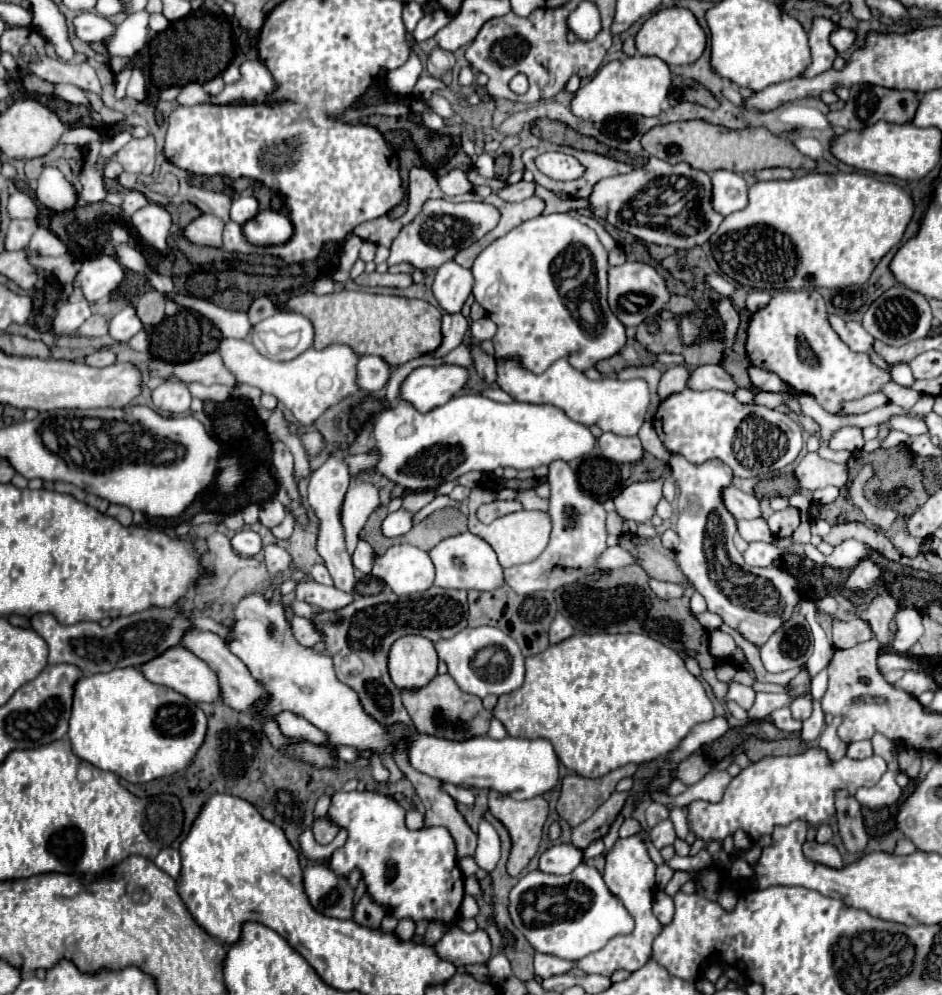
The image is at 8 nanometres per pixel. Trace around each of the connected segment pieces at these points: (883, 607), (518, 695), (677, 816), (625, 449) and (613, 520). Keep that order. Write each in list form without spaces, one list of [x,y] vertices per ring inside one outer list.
[[[873,598],[867,604],[867,608],[857,612],[855,616],[865,620],[871,626],[873,636],[881,646],[889,646],[895,638],[895,630],[891,630],[889,624],[897,610],[899,610],[899,604],[895,598]]]
[[[575,634],[555,646],[549,646],[545,652],[537,654],[537,656],[529,656],[525,660],[525,682],[519,690],[505,694],[499,698],[493,716],[497,720],[501,720],[501,724],[507,728],[509,736],[515,738],[547,738],[553,748],[557,758],[565,764],[565,768],[577,772],[579,776],[585,778],[601,778],[607,772],[625,766],[625,764],[643,764],[643,762],[651,762],[655,758],[667,756],[671,754],[679,742],[691,732],[693,726],[701,724],[701,722],[709,722],[713,720],[713,704],[705,694],[703,684],[685,668],[681,656],[677,652],[673,652],[673,648],[665,648],[665,644],[657,644],[657,640],[649,640],[649,636],[641,636],[641,634]]]
[[[673,808],[673,810],[671,810],[671,816],[669,816],[669,818],[671,818],[673,826],[675,826],[675,834],[677,834],[677,838],[685,840],[685,838],[687,838],[687,834],[689,834],[685,810],[683,810],[683,808]]]
[[[605,432],[599,440],[597,440],[603,456],[607,460],[613,460],[617,464],[631,464],[631,462],[639,462],[643,458],[643,446],[641,440],[637,436],[631,438],[621,438],[615,434]]]
[[[609,512],[607,514],[607,530],[609,534],[621,534],[621,528],[623,528],[623,518],[617,514],[617,512]]]

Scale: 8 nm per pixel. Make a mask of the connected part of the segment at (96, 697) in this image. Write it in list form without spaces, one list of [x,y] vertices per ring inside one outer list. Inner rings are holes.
[[[115,668],[107,674],[85,676],[75,684],[73,712],[69,720],[69,738],[73,752],[81,760],[87,760],[101,770],[109,770],[131,784],[151,782],[155,778],[173,776],[175,772],[185,770],[193,762],[197,748],[201,748],[205,732],[207,716],[195,702],[171,688],[149,682],[137,668]]]

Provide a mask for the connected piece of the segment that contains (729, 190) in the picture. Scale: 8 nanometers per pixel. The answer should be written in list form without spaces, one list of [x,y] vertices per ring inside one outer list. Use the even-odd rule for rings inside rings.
[[[715,170],[711,174],[711,180],[713,180],[711,204],[719,214],[729,216],[749,204],[749,198],[747,198],[749,186],[745,178],[739,176],[737,172]]]

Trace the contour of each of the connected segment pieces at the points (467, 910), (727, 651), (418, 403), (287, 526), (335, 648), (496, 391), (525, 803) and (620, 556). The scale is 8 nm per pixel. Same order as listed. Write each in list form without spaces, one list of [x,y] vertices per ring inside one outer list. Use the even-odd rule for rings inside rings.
[[[465,894],[463,902],[461,902],[461,916],[463,918],[475,918],[479,912],[479,906],[477,906],[477,900],[469,894]]]
[[[713,630],[711,632],[709,648],[711,648],[711,654],[713,656],[719,656],[723,660],[729,660],[733,656],[733,652],[735,652],[737,646],[735,646],[735,640],[729,634],[725,634],[721,630]]]
[[[421,366],[415,368],[399,386],[399,398],[413,404],[419,412],[429,412],[453,398],[467,382],[467,370],[461,366]]]
[[[285,516],[285,520],[281,524],[277,524],[277,526],[273,526],[271,532],[273,532],[273,536],[277,540],[287,540],[291,536],[291,532],[293,532],[293,518]]]
[[[433,586],[421,594],[403,598],[391,590],[383,590],[377,596],[357,596],[353,604],[347,604],[337,612],[321,610],[311,620],[317,624],[317,632],[325,636],[325,654],[333,658],[337,678],[359,694],[365,712],[381,726],[403,724],[415,732],[405,706],[401,704],[399,690],[387,672],[389,648],[405,634],[419,634],[431,642],[453,638],[467,626],[467,592]]]
[[[489,386],[489,388],[483,390],[481,394],[487,396],[487,398],[491,398],[491,400],[495,400],[495,402],[511,402],[511,400],[513,400],[513,398],[511,398],[509,394],[505,394],[499,386]]]
[[[489,790],[489,810],[495,818],[499,818],[509,834],[511,834],[511,840],[513,840],[513,848],[511,848],[511,856],[509,856],[509,862],[507,862],[507,872],[511,876],[517,876],[527,864],[529,860],[535,856],[537,848],[539,848],[539,840],[541,840],[541,834],[543,834],[543,826],[545,826],[545,820],[547,820],[547,802],[537,796],[537,798],[531,798],[531,800],[513,800],[501,792],[495,792],[495,790]]]
[[[613,546],[609,550],[603,552],[603,556],[599,558],[599,564],[603,568],[621,568],[621,566],[629,566],[629,564],[635,564],[637,560],[621,546]]]

